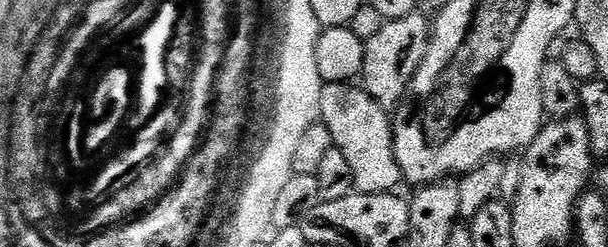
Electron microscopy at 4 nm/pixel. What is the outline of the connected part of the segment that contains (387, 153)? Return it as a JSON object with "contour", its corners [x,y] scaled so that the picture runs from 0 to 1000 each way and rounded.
{"contour":[[[536,332],[530,344],[525,372],[525,490],[538,518],[538,534],[544,534],[544,567],[551,603],[564,615],[564,632],[571,648],[571,668],[577,680],[577,713],[581,717],[581,761],[589,785],[638,785],[655,765],[653,749],[661,749],[660,684],[650,648],[650,583],[646,579],[646,498],[643,490],[641,449],[632,445],[612,389],[605,381],[592,344],[576,340],[572,332]]]}

